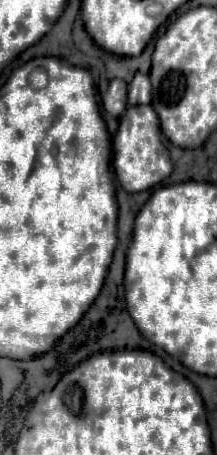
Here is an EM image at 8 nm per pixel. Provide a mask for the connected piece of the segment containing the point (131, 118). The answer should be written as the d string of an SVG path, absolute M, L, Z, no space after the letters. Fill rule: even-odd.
M129 106L121 116L119 130L113 138L113 168L119 184L127 192L141 192L161 184L173 170L169 150L161 142L157 114L151 106Z

